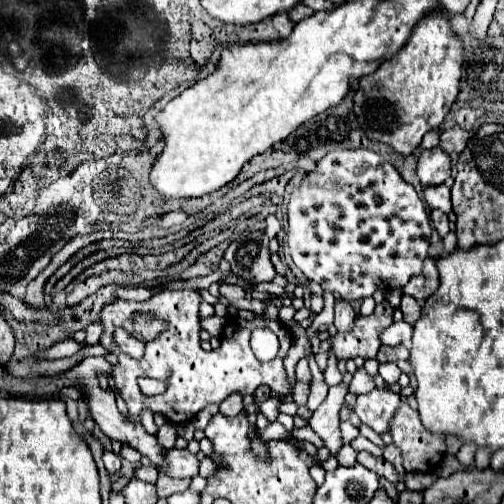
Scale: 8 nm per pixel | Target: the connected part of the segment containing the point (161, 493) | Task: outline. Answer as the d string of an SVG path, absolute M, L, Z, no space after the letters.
M160 475L156 482L158 498L168 498L170 495L177 492L184 492L189 488L191 483L190 478L179 479L170 478L166 475Z

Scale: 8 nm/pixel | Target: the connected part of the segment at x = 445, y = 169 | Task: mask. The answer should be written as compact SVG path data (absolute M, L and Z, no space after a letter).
M440 147L434 149L424 149L418 157L418 177L424 187L428 185L442 185L450 177L450 157L444 153Z

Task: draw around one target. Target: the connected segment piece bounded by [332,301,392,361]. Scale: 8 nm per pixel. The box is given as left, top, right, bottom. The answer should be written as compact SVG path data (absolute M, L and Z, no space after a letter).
M388 301L376 305L368 317L356 317L352 331L336 333L332 337L332 351L338 359L376 359L380 349L380 333L392 325L392 307Z

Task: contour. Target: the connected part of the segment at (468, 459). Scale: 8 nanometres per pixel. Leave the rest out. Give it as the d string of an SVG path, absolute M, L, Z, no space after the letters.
M464 444L465 446L462 446L458 454L456 455L458 461L462 465L471 465L474 462L474 456L476 452L476 445L474 444Z

